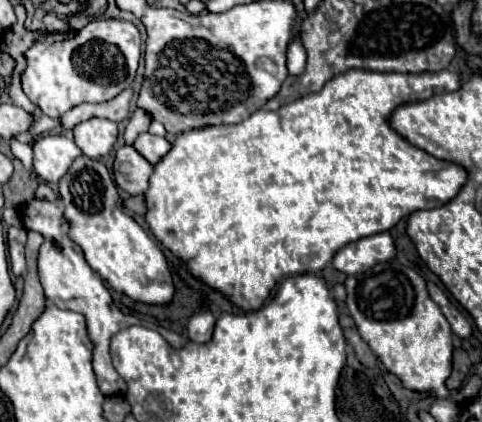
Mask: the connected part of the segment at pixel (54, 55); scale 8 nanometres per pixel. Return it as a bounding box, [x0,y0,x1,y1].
[21,18,141,118]

